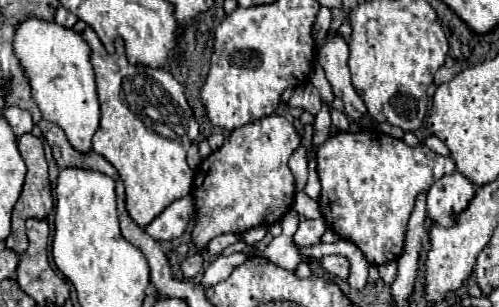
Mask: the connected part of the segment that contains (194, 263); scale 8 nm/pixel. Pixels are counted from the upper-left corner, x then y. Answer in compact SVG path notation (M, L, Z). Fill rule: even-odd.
M192 254L192 256L188 256L186 260L182 260L180 270L182 270L182 274L184 274L186 278L194 278L196 274L202 272L202 264L204 264L202 254Z

